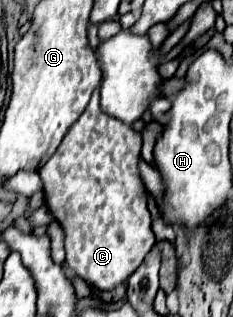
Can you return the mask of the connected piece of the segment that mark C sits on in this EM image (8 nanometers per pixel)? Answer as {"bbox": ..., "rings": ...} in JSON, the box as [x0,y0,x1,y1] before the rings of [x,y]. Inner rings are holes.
{"bbox":[39,87,155,291],"rings":[[[97,87],[87,109],[69,129],[55,155],[39,169],[39,175],[45,183],[45,203],[55,221],[65,231],[67,265],[99,291],[109,291],[125,283],[143,263],[149,249],[155,245],[155,235],[151,231],[151,213],[147,209],[149,197],[139,175],[139,157],[141,133],[137,133],[131,125],[121,123],[119,119],[111,119],[101,111]]]}

